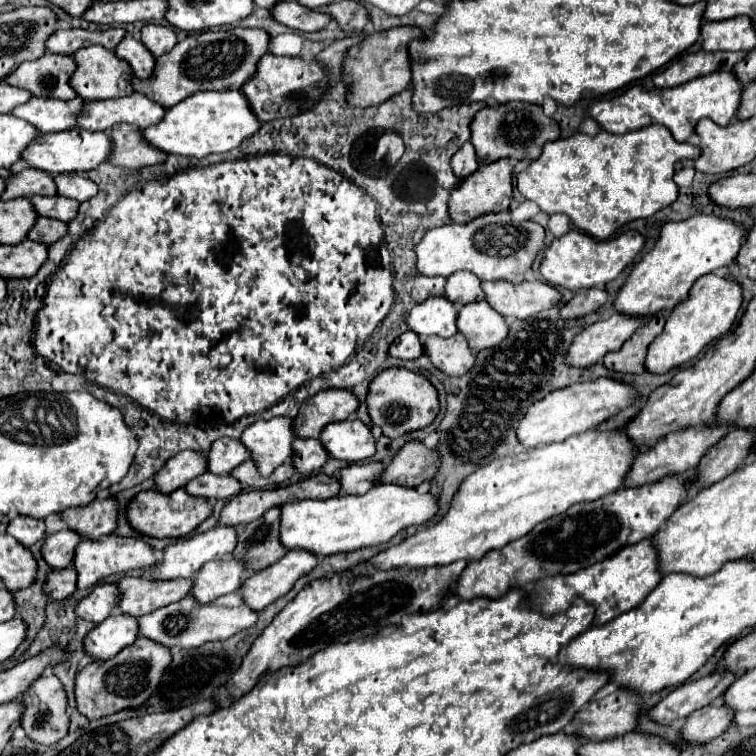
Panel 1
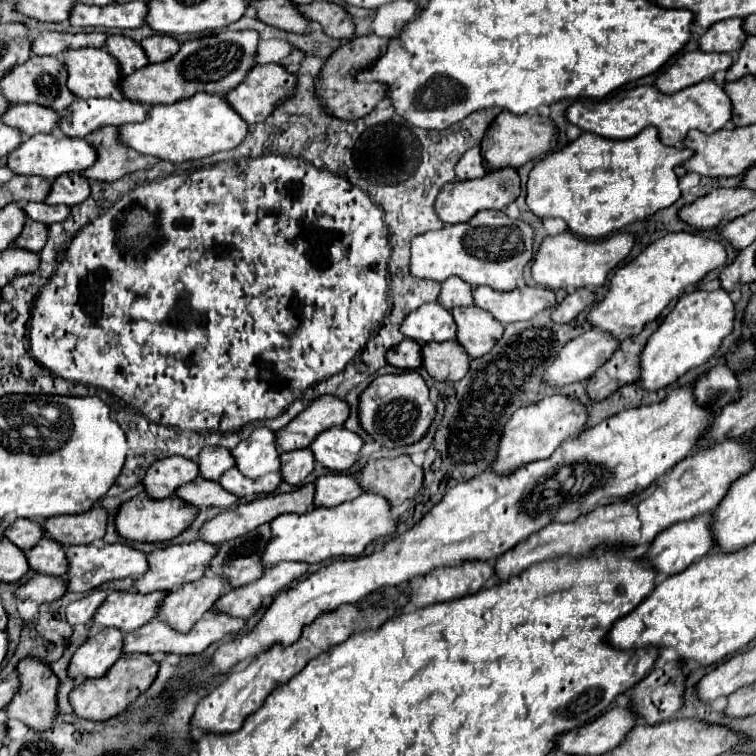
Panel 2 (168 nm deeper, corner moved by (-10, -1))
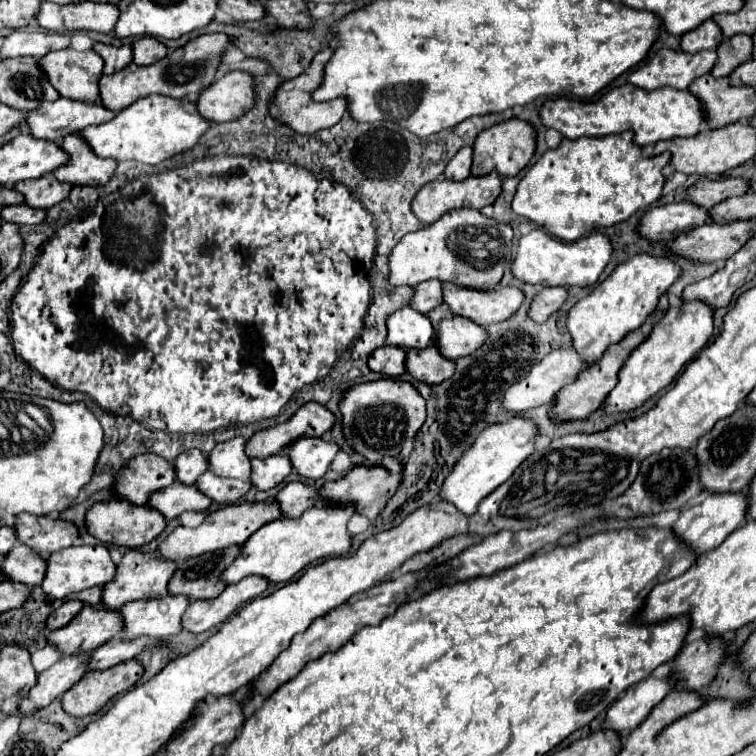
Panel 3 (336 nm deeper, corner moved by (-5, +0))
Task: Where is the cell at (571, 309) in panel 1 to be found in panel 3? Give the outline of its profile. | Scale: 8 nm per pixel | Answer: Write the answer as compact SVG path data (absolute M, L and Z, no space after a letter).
M545 287L545 289L535 293L527 315L537 323L545 323L551 313L561 309L565 297L567 297L567 289L563 289L563 287Z

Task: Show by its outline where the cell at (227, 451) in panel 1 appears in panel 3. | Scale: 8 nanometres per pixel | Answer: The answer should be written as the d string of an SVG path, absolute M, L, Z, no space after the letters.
M183 451L175 459L173 467L175 467L175 479L185 485L195 485L197 477L207 471L205 455L201 455L201 451Z

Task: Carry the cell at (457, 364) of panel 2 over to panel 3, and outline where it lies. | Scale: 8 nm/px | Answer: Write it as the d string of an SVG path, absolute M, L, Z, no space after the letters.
M427 347L425 351L407 351L405 369L419 381L427 385L437 385L453 377L455 361L445 359L437 347Z

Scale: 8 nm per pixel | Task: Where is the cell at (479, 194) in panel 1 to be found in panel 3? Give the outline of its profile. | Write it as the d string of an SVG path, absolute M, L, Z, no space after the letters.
M493 171L489 175L483 177L467 177L465 181L447 181L447 179L437 179L431 181L427 185L423 185L417 195L411 201L411 211L415 213L415 217L423 223L423 225L431 225L435 223L443 213L451 211L451 209L461 209L461 207L469 207L469 209L481 209L485 205L491 205L497 195L501 193L501 179L499 175Z

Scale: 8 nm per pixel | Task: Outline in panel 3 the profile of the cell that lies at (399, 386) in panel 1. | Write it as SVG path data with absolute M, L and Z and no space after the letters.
M377 379L371 383L353 385L339 403L345 441L351 449L363 455L371 465L377 465L383 455L399 455L407 439L415 439L425 421L425 399L411 383L395 379Z

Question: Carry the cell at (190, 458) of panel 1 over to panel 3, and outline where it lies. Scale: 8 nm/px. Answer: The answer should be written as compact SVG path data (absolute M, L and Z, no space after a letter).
M143 453L127 461L115 475L113 491L135 505L145 505L149 495L173 483L173 463L153 453Z

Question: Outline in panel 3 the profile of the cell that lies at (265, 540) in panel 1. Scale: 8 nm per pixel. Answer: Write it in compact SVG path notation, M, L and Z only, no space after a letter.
M227 547L221 551L213 551L209 555L199 555L189 561L181 561L177 565L177 571L169 579L169 593L171 595L183 595L187 599L213 599L217 597L225 587L217 583L217 575L233 563L237 557L237 551L241 547Z

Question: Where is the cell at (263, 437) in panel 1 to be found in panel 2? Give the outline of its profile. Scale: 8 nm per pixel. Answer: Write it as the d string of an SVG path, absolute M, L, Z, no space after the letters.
M266 426L254 428L252 434L232 450L232 454L238 470L252 478L278 472L282 466L280 452L276 448L276 432Z

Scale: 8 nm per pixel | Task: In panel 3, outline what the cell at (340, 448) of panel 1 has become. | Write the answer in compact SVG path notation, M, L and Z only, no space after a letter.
M297 439L287 449L287 457L293 469L307 479L321 479L331 461L335 459L339 447L325 439Z

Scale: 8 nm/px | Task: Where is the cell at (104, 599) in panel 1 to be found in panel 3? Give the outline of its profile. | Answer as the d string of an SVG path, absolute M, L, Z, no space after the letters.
M67 599L59 609L55 609L49 617L47 617L47 623L45 623L45 627L47 629L61 629L61 627L65 627L79 611L81 611L81 601L77 601L77 599Z

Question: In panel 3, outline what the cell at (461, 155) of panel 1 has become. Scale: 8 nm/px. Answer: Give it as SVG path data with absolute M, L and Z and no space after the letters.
M465 147L461 151L457 151L457 155L447 163L445 167L445 179L449 181L463 181L469 177L469 169L471 169L471 159L473 159L473 149Z

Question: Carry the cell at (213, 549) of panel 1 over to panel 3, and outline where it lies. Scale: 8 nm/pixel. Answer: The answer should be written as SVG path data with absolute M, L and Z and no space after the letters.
M131 549L123 555L123 559L117 565L115 577L111 583L103 585L101 593L101 605L109 611L115 611L117 607L123 607L129 601L139 601L139 599L161 599L167 595L165 583L169 583L169 575L173 575L173 569L177 563L169 563L163 559L157 559L153 553L141 553L137 549Z

